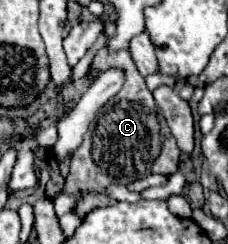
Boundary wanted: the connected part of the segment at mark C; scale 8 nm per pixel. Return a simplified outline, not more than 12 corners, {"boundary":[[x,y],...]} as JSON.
{"boundary":[[128,51],[90,67],[122,69],[72,155],[64,193],[78,217],[116,203],[108,185],[174,173],[164,115]]}

